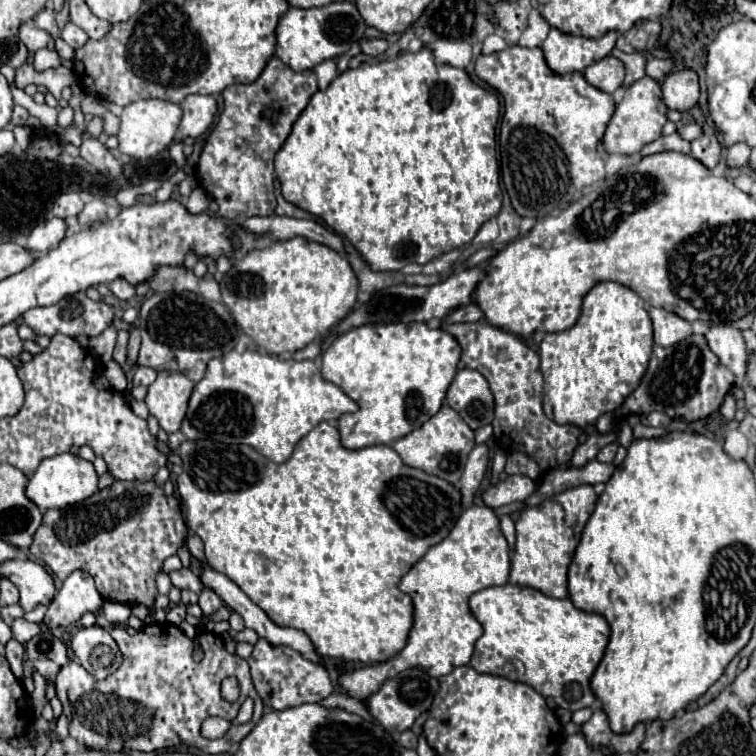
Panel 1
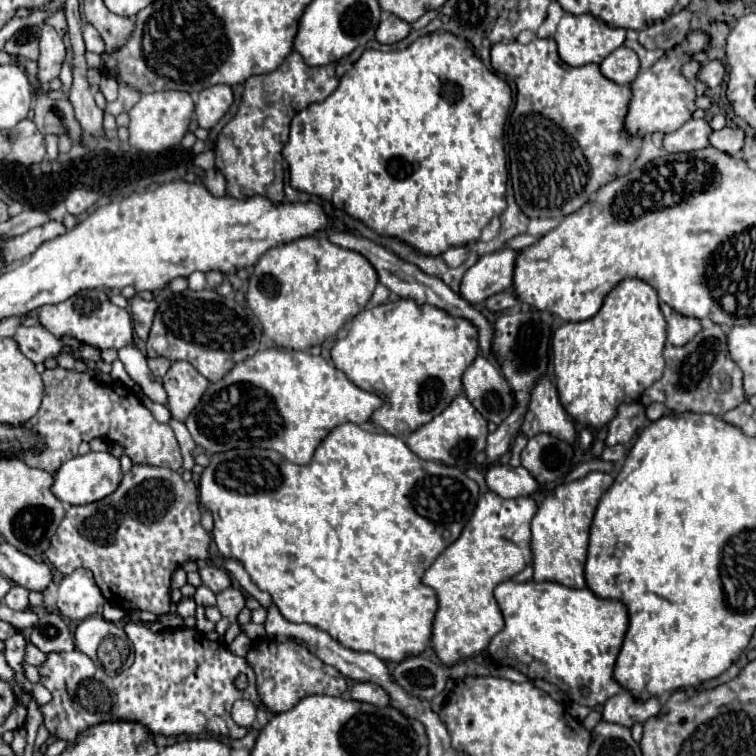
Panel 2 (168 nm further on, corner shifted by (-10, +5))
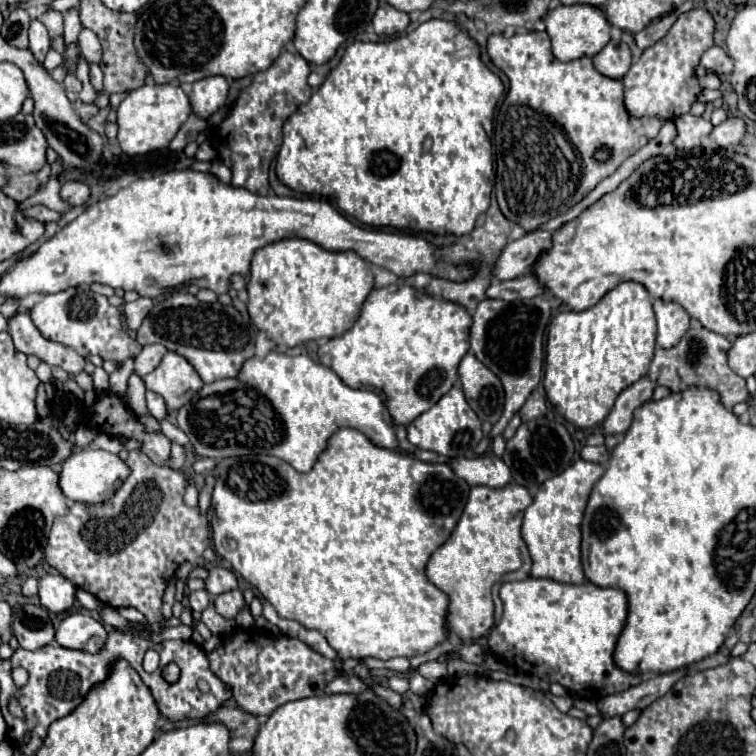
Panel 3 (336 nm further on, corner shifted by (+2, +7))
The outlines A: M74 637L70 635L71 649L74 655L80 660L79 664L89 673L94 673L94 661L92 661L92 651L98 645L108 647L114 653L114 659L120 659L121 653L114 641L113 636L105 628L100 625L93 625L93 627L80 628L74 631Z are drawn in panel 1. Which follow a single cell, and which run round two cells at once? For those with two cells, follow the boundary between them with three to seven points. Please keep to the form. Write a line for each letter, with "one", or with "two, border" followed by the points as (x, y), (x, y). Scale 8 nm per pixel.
A: one

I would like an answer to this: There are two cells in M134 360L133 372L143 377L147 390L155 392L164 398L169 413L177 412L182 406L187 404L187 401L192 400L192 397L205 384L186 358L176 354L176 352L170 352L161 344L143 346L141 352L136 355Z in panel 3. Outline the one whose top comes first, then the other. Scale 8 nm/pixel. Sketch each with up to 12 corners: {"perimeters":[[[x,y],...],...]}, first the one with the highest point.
{"perimeters":[[[161,344],[142,347],[136,355],[134,373],[153,372],[169,350]],[[166,352],[143,376],[147,390],[177,412],[204,382],[186,358]]]}

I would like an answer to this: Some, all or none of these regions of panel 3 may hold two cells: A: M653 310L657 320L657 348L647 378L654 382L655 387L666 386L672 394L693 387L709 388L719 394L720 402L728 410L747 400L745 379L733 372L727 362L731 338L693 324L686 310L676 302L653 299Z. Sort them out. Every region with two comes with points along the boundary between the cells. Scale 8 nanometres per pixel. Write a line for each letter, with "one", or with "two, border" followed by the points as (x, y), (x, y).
A: two, border (692, 323), (676, 343), (670, 347), (657, 347)

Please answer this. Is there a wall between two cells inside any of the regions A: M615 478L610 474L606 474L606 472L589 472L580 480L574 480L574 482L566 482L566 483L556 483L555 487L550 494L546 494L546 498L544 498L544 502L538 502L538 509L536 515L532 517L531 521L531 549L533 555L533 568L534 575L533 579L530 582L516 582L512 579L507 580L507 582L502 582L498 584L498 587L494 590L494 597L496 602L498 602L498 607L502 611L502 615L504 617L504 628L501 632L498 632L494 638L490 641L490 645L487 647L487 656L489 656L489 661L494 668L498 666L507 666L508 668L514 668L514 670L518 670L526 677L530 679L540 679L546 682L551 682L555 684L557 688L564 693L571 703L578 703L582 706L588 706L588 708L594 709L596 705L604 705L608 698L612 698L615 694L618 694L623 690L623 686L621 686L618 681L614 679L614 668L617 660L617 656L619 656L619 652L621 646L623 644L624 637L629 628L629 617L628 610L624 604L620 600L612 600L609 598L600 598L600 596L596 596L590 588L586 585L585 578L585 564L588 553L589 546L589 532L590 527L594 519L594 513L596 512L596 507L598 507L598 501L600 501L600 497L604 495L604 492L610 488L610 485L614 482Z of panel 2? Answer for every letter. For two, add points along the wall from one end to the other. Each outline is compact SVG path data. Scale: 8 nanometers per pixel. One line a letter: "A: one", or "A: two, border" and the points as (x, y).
A: two, border (533, 580), (557, 581), (572, 587), (586, 587)

